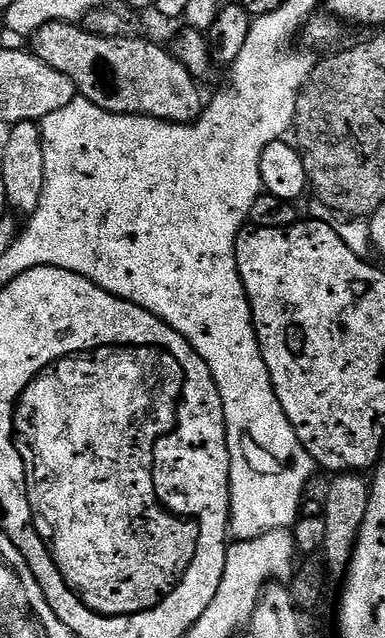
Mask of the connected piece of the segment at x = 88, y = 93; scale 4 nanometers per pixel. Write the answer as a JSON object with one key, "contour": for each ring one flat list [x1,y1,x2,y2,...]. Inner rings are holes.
{"contour":[[57,20,46,24,33,37,32,51,52,70,60,70,64,78,74,83,77,95,109,112,121,116,151,116,157,120,166,120,169,124,193,124,202,115,204,96,198,93,199,81,178,61,173,51,165,52,158,44,142,40,138,36,104,38,74,22]]}

